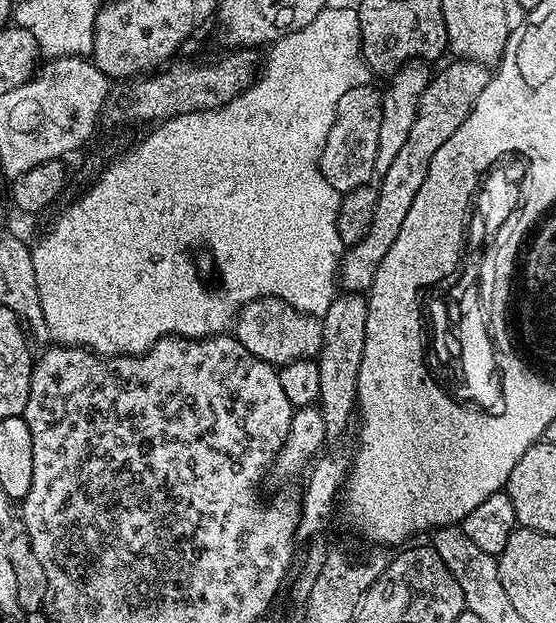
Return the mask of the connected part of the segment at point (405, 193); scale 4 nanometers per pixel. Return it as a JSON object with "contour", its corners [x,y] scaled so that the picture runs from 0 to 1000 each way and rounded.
{"contour":[[[809,96],[806,106],[791,119],[772,128],[764,149],[757,152],[745,185],[745,201],[732,218],[730,230],[718,239],[701,274],[682,286],[680,339],[673,339],[673,355],[665,358],[665,371],[651,377],[644,390],[624,395],[619,413],[612,419],[608,457],[621,470],[653,472],[673,454],[673,441],[680,441],[680,429],[687,416],[694,416],[694,403],[716,379],[723,356],[737,340],[737,326],[745,326],[745,313],[752,313],[752,300],[759,300],[759,287],[766,287],[766,274],[773,274],[773,255],[831,197],[845,185],[860,152],[867,152],[867,140],[874,140],[881,122],[879,106],[844,96]]]}

